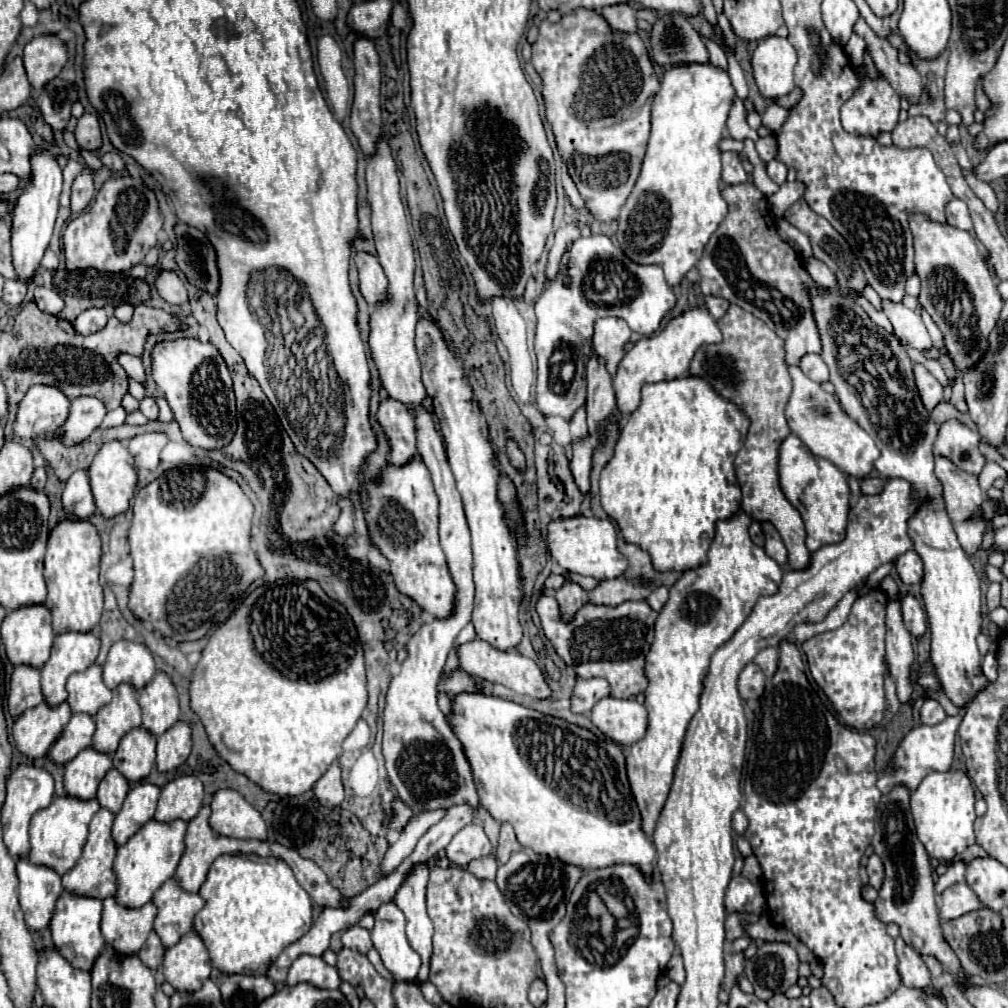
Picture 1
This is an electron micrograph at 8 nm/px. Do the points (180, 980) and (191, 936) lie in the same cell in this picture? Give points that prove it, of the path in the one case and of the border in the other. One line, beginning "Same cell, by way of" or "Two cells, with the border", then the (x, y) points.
Same cell, by way of (182, 979), (185, 968), (191, 954)

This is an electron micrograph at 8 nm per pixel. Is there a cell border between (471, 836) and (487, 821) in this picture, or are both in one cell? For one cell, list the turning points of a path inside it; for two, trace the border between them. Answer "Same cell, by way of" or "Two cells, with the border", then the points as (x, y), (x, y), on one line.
Two cells, with the border (478, 820), (483, 825), (484, 831), (486, 832), (488, 839), (490, 840), (491, 854)

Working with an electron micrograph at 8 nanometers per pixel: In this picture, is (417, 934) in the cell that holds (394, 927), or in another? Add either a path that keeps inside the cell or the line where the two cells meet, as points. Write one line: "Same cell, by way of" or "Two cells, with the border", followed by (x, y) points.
Two cells, with the border (394, 902), (405, 915), (405, 932), (410, 942), (410, 947), (421, 957), (421, 966), (419, 966), (415, 982)

